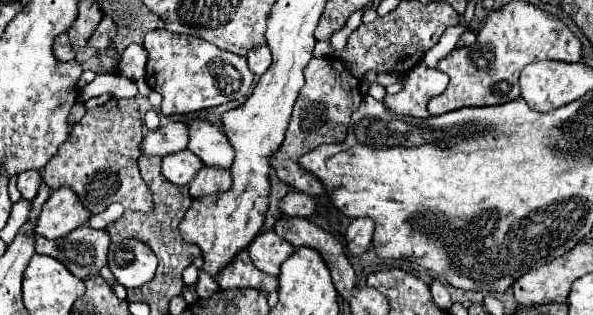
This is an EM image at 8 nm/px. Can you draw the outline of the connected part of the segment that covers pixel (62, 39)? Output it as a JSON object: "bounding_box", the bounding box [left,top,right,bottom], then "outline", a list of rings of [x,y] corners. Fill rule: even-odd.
{"bounding_box":[53,34,75,62],"outline":[[[59,34],[55,40],[53,40],[53,54],[57,60],[61,62],[71,62],[75,60],[75,50],[67,38],[67,34]]]}

